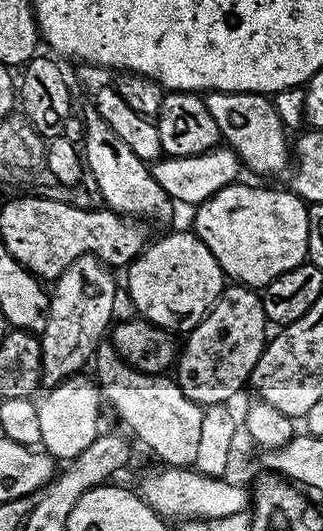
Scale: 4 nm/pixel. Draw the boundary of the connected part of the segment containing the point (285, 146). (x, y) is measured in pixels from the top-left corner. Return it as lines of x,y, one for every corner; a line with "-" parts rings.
209,91
205,95
208,112
216,120
222,133
221,141
238,155
239,163
254,174
278,174
292,162
292,146
286,135
288,130
274,109
273,101
264,94

